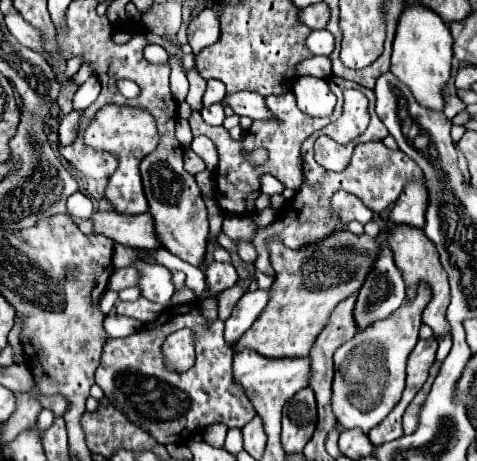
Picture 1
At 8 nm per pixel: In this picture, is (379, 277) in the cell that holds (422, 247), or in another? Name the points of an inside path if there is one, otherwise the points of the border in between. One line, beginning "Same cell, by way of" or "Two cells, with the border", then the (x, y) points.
Two cells, with the border (385, 229), (387, 243), (389, 244), (391, 251), (393, 252), (393, 259), (395, 265), (399, 268), (403, 281), (405, 282), (406, 298)

